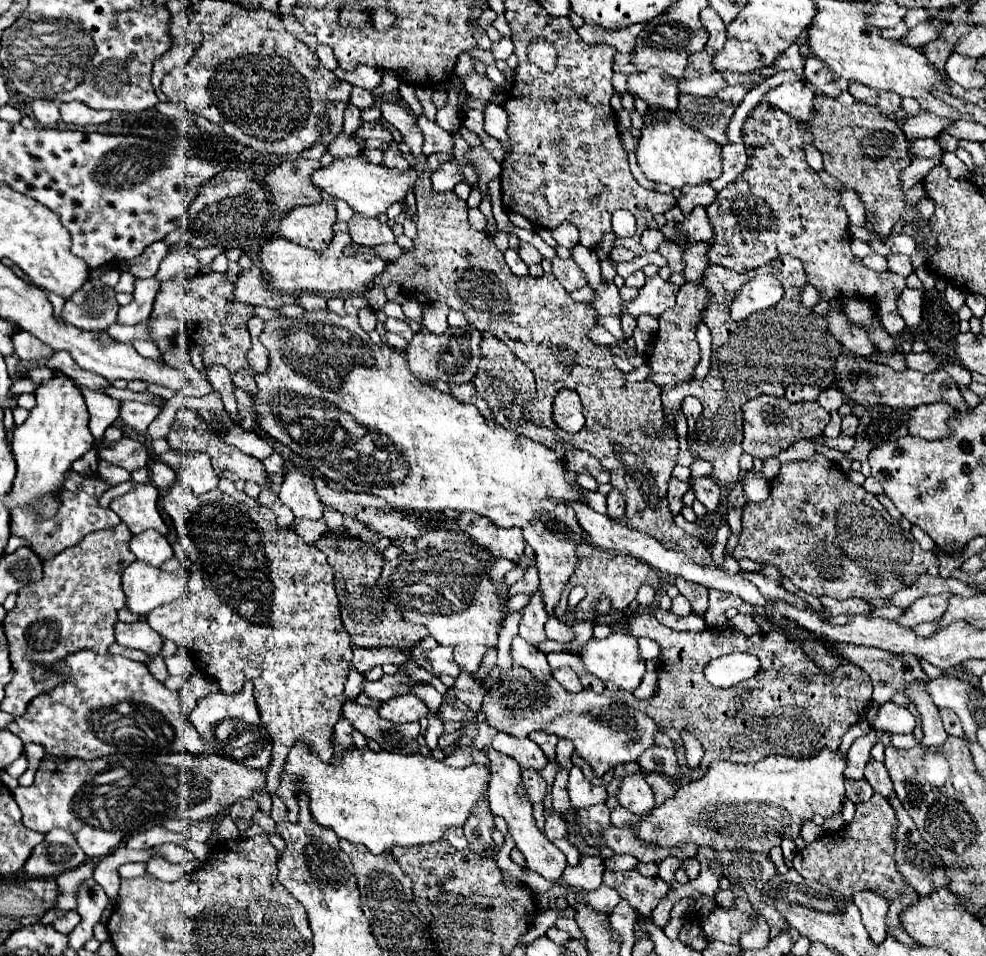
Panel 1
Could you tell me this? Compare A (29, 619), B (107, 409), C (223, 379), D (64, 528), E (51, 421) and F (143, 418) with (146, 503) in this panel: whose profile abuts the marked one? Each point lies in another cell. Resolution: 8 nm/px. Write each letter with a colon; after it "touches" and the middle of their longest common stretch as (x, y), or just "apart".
A: touches (127, 527)
B: apart
C: apart
D: touches (115, 513)
E: apart
F: apart

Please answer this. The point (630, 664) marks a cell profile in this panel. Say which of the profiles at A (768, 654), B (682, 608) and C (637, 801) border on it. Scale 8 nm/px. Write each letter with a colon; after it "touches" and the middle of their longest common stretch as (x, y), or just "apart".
A: touches (630, 634)
B: apart
C: apart

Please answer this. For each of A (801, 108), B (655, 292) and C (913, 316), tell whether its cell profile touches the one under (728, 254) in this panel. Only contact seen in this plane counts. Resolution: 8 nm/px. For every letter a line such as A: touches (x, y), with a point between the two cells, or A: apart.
A: touches (784, 111)
B: apart
C: touches (897, 305)

